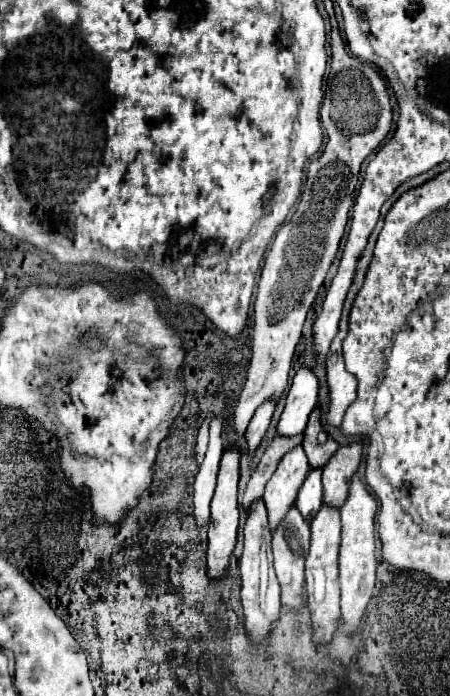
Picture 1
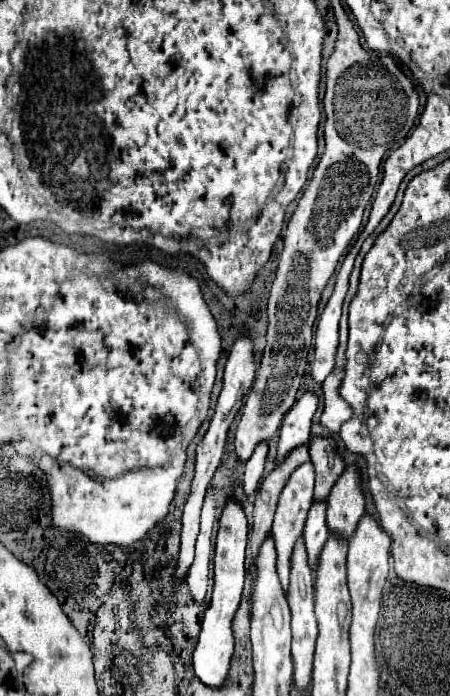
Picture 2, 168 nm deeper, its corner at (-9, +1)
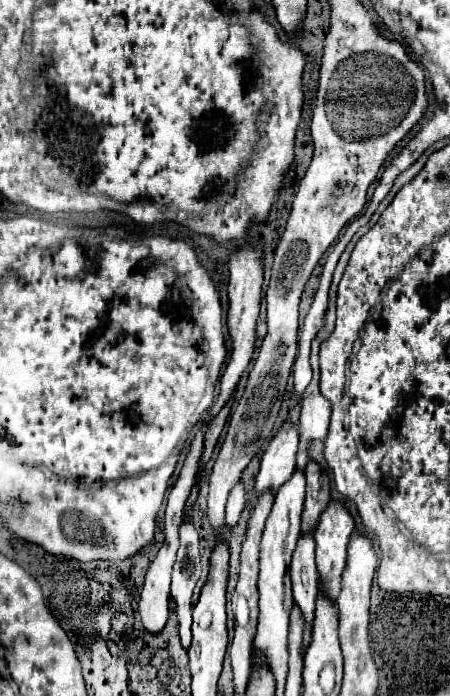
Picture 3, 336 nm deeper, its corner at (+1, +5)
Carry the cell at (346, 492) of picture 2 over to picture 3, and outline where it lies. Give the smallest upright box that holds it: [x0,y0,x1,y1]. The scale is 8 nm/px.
[314,501,354,599]

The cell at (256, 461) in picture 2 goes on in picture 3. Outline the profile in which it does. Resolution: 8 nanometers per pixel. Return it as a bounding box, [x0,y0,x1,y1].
[226,481,246,527]

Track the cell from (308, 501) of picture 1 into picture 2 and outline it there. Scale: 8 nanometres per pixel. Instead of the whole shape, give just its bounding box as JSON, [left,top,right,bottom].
[304,501,330,571]

